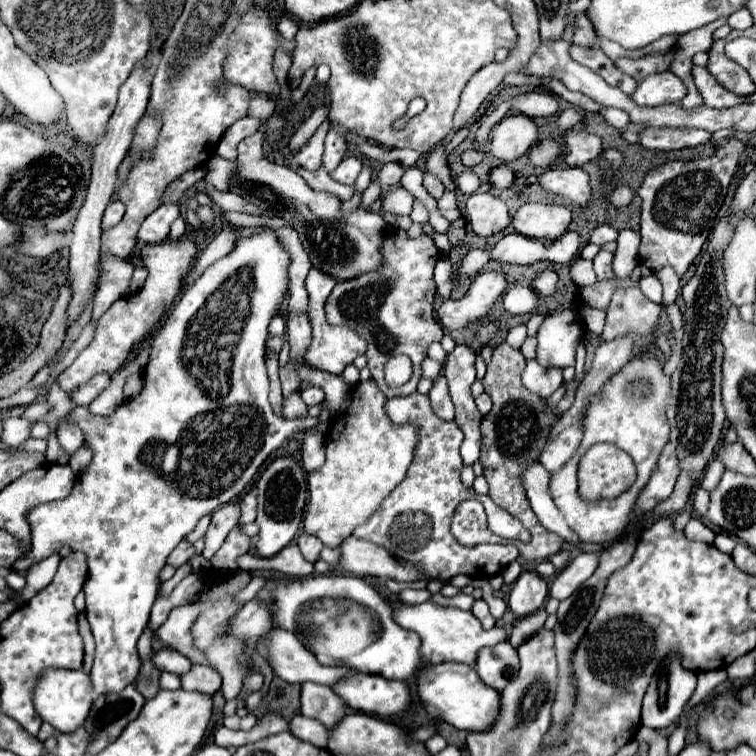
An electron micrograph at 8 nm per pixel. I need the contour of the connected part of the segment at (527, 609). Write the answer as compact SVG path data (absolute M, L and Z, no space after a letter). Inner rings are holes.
M526 571L512 585L512 591L508 597L508 607L518 619L522 619L522 617L536 613L544 605L546 595L548 595L546 581L538 573Z

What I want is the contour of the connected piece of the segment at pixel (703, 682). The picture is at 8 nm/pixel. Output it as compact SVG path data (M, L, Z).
M714 669L714 671L704 671L704 673L698 673L698 687L692 695L692 699L688 701L688 707L686 711L692 711L698 703L702 703L712 691L716 685L720 685L722 681L726 681L726 669Z

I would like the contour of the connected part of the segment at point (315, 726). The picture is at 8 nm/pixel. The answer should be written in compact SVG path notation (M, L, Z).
M296 715L290 721L290 733L306 743L311 743L320 748L326 748L328 743L328 731L322 723L316 719L308 719L302 715Z

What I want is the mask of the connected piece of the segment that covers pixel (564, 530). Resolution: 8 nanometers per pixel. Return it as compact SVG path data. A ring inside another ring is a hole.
M534 463L524 471L522 481L526 487L530 507L536 513L536 517L540 519L540 523L548 531L558 533L564 541L568 541L572 545L580 545L578 533L570 531L562 511L558 511L558 507L554 505L554 499L550 495L550 473L540 463Z

